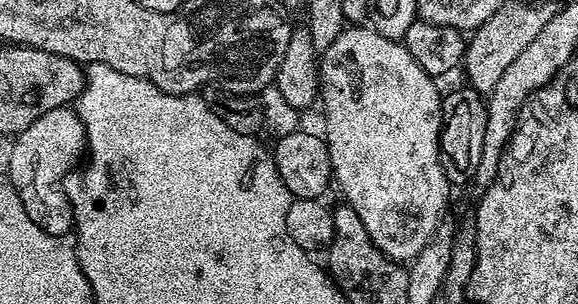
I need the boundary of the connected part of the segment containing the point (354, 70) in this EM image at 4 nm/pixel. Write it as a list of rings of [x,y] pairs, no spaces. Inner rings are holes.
[[[369,25],[347,26],[339,33],[336,39],[328,45],[328,49],[321,52],[320,58],[318,59],[318,90],[320,92],[320,107],[322,103],[322,111],[326,114],[326,131],[324,130],[324,138],[326,140],[326,148],[330,154],[330,170],[332,172],[333,182],[336,184],[336,187],[338,183],[339,189],[342,190],[343,197],[346,198],[343,200],[345,200],[348,206],[352,209],[356,209],[356,217],[360,217],[360,221],[364,221],[364,229],[368,229],[372,242],[374,242],[374,244],[376,244],[389,259],[393,259],[395,261],[412,261],[427,247],[427,245],[429,245],[429,243],[432,242],[435,236],[437,236],[434,234],[438,231],[438,222],[441,221],[442,214],[446,211],[446,202],[450,199],[450,187],[452,187],[452,183],[451,180],[446,177],[446,170],[442,167],[442,152],[438,150],[438,139],[442,135],[442,105],[444,102],[444,96],[438,92],[438,87],[434,83],[437,83],[435,76],[424,73],[424,69],[420,69],[420,65],[416,65],[416,57],[412,57],[412,53],[408,53],[408,49],[399,42],[399,40],[384,37],[379,31],[374,30],[374,28]]]

